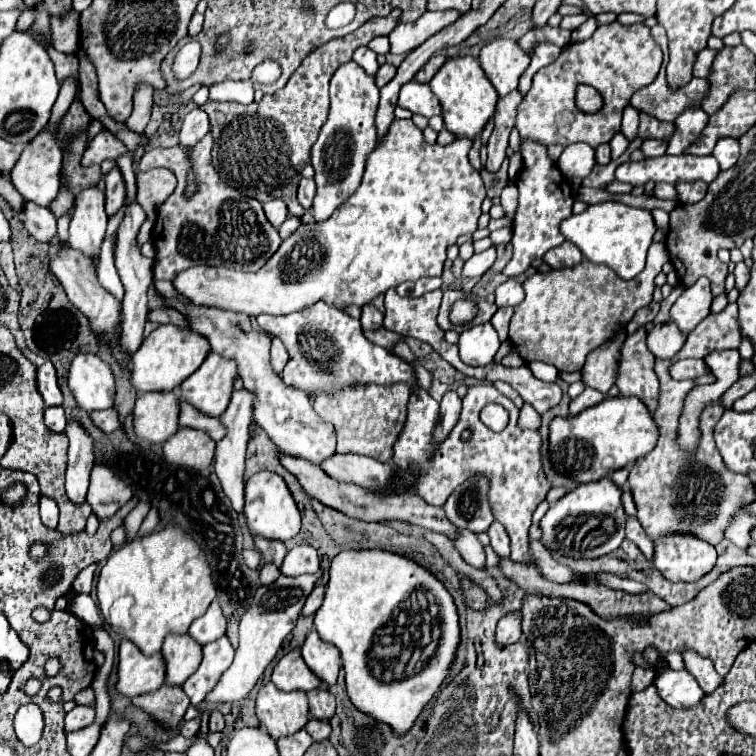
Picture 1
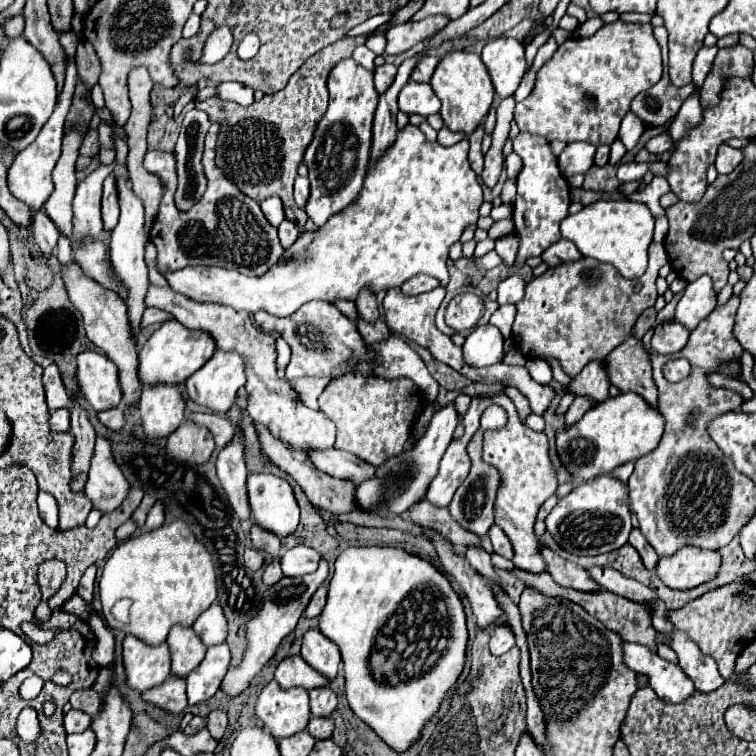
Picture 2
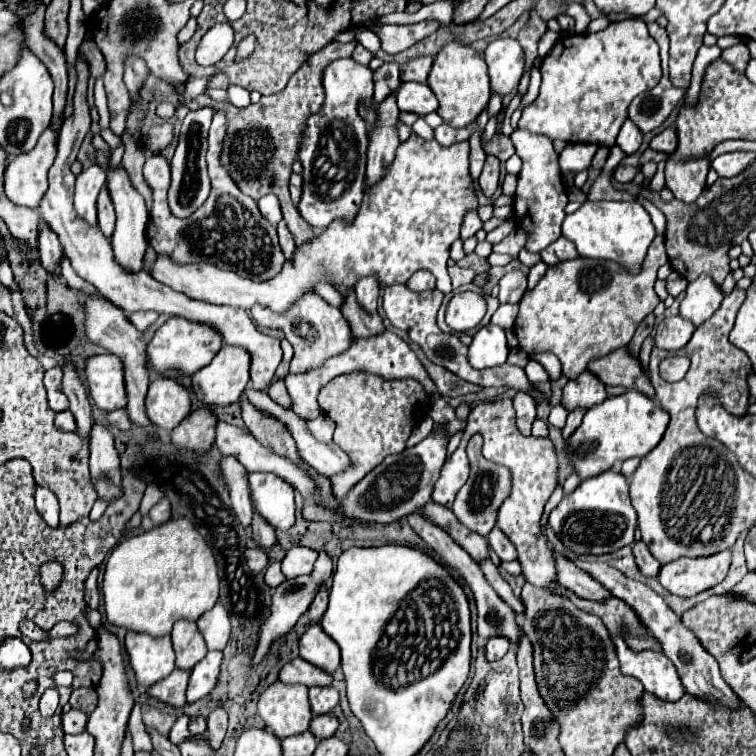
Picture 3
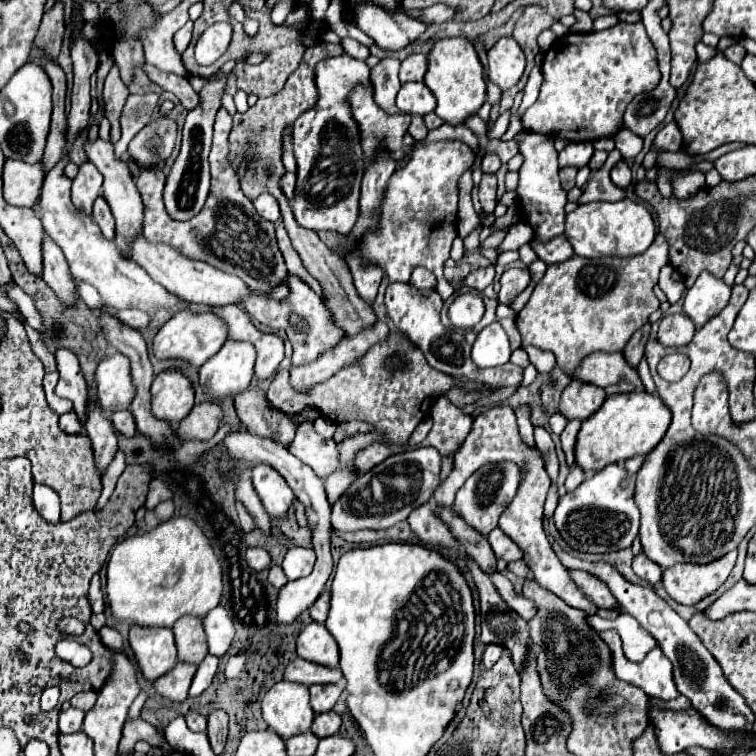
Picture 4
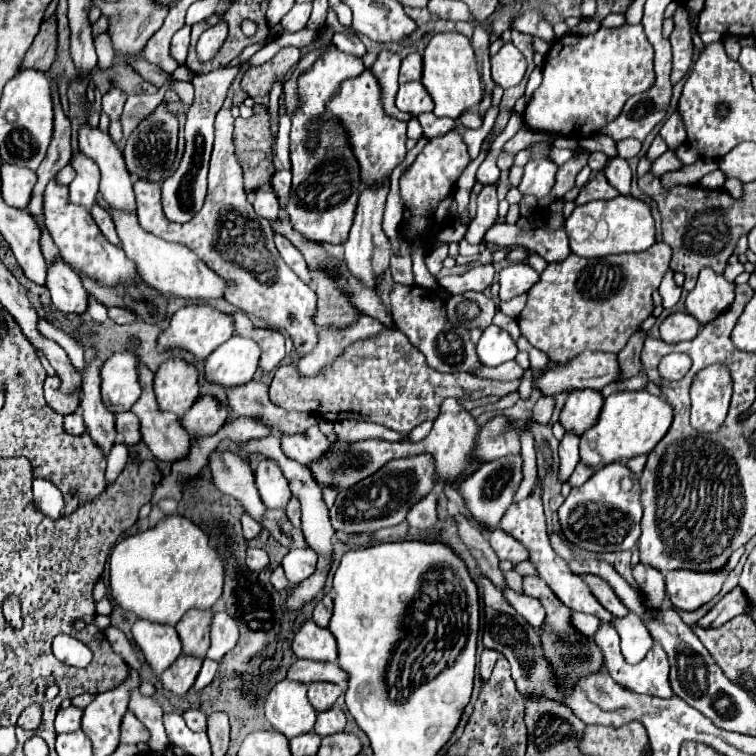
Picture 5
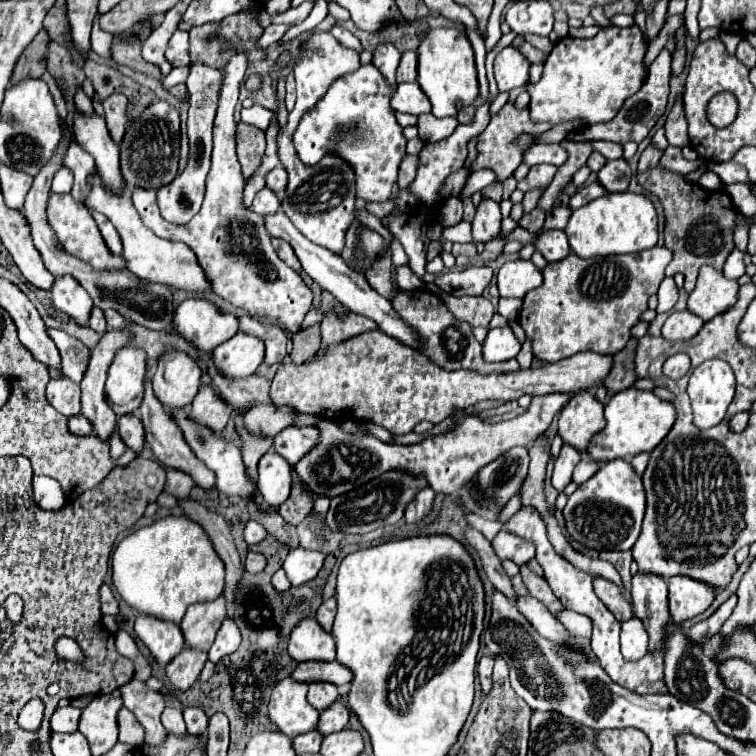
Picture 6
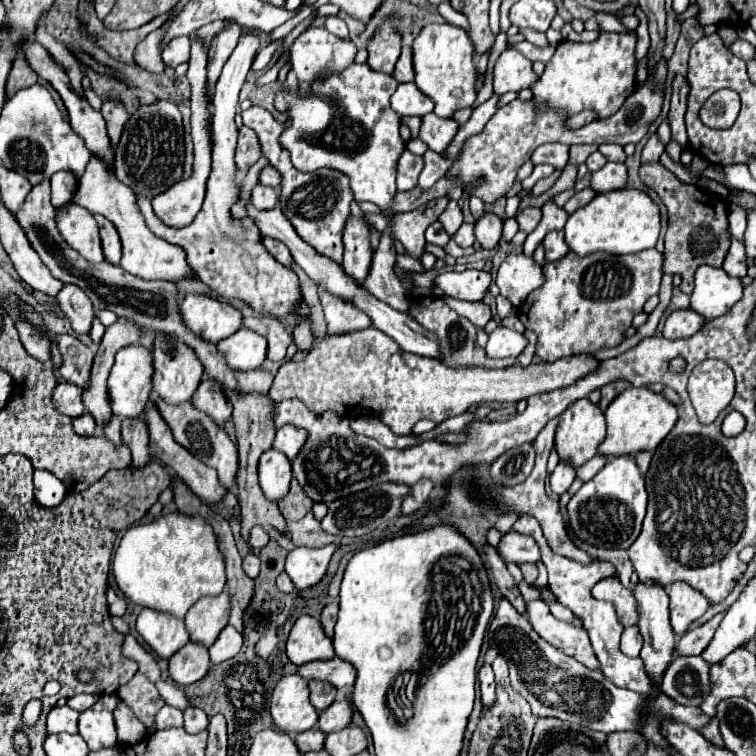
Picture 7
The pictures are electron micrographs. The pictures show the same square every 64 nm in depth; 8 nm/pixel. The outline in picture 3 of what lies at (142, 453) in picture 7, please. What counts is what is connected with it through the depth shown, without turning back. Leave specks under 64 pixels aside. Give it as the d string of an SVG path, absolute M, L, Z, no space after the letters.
M124 408L108 412L108 414L106 414L106 420L108 420L108 424L116 426L118 430L128 430L128 428L130 428L130 420L128 420L128 414L126 414Z

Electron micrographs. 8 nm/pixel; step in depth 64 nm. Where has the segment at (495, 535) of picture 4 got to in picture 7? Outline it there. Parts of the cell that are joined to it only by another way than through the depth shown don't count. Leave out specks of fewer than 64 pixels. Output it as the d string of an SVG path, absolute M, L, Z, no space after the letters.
M506 532L500 542L498 550L506 562L522 564L522 562L538 562L540 560L540 550L536 546L536 540L518 532Z

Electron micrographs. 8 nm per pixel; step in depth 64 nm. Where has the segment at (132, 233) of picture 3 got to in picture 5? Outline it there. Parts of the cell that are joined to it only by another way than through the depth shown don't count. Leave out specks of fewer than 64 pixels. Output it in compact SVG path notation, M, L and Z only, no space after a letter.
M88 124L80 128L80 152L92 158L100 172L100 194L114 208L136 214L136 196L132 190L132 174L124 170L122 150L100 128L92 130Z

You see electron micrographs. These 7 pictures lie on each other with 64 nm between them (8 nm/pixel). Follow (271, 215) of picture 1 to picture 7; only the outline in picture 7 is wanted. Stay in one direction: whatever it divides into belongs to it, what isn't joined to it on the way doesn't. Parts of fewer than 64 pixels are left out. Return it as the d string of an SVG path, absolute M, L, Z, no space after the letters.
M258 184L252 192L252 204L258 210L272 210L278 204L278 194L272 188Z

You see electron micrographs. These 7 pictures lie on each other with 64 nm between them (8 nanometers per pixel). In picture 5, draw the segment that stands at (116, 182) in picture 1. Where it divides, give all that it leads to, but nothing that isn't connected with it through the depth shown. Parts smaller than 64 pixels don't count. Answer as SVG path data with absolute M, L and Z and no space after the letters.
M94 204L94 206L92 206L92 218L96 220L98 228L100 228L102 234L108 238L108 242L120 246L120 238L118 238L118 234L116 234L116 226L114 226L114 222L112 222L112 216L110 216L100 204Z

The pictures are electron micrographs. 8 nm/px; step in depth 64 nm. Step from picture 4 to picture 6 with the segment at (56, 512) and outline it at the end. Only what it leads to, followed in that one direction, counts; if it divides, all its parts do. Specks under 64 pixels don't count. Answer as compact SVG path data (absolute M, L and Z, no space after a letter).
M34 476L32 480L34 486L34 500L42 510L50 510L56 512L66 504L64 492L60 488L60 484L54 478L48 476Z

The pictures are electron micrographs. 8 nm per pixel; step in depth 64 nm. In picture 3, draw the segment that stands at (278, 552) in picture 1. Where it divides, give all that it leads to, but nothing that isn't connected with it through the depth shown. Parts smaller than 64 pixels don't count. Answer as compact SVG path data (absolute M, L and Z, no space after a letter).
M254 512L254 518L252 518L252 540L264 550L270 550L278 542L274 528L256 512Z

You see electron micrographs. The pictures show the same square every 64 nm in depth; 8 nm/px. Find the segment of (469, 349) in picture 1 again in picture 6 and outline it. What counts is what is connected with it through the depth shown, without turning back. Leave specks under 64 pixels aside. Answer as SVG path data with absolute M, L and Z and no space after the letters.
M492 328L482 342L482 356L486 362L504 362L516 358L518 352L520 342L510 328Z

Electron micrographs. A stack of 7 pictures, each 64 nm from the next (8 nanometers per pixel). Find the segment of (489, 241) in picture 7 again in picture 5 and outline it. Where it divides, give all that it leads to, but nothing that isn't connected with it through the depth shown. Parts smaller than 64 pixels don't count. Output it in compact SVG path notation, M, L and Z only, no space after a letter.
M484 184L480 194L478 194L478 212L468 226L466 232L466 242L470 244L480 244L484 238L484 232L494 224L498 212L498 198L496 198L496 186L494 184Z

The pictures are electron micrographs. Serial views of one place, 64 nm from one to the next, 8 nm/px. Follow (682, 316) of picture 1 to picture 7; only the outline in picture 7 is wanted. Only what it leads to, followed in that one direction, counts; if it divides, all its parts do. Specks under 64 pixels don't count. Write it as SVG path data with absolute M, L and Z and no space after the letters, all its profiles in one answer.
M700 266L696 270L696 288L690 296L690 308L706 320L728 312L742 296L738 278L730 278L722 268Z

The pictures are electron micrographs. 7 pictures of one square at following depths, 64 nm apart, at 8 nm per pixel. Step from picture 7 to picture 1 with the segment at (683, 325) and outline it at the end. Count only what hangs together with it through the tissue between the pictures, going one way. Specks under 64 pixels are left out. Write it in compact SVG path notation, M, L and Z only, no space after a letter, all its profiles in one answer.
M674 322L656 324L646 334L648 350L652 350L652 354L656 358L674 358L678 354L678 350L684 346L684 342L686 342L686 336L678 330L678 326Z

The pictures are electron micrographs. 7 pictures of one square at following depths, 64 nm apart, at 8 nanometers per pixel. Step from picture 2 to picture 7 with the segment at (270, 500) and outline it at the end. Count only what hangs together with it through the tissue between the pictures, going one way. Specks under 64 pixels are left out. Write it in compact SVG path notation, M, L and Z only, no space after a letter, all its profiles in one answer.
M274 448L266 450L260 456L258 472L260 472L260 486L264 494L268 494L268 498L278 502L280 498L284 498L284 494L288 494L292 480L292 466L284 454L280 454Z

